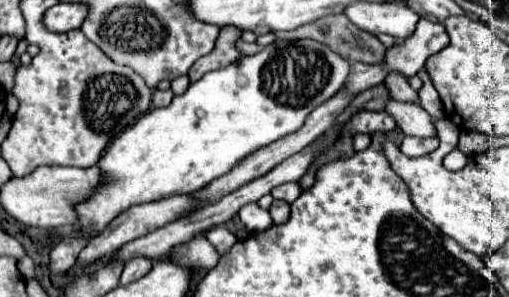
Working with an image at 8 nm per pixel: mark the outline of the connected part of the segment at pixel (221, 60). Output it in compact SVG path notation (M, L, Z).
M222 28L220 30L220 36L216 40L216 46L210 54L202 56L202 60L198 60L190 72L188 72L188 78L190 82L196 82L198 78L202 78L208 70L222 70L226 68L228 64L234 64L238 62L238 58L242 58L244 54L238 50L236 42L240 40L242 32L236 30L236 28Z

